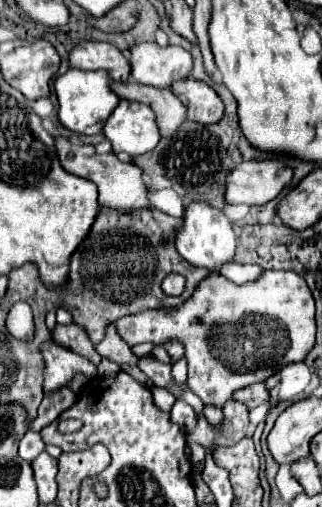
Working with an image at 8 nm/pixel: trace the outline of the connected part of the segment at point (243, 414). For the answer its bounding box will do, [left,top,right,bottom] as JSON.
[188,402,249,457]

